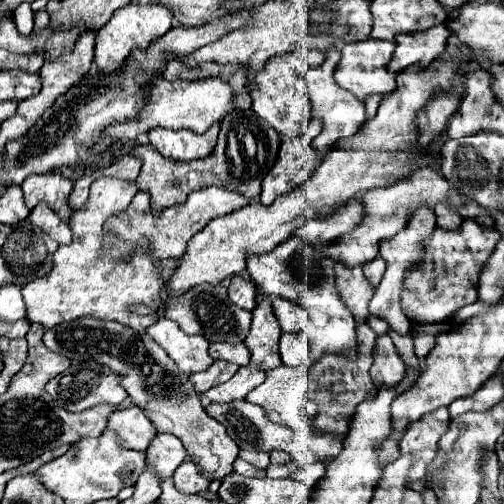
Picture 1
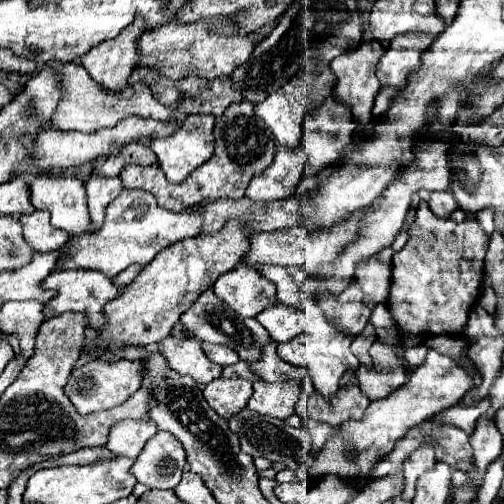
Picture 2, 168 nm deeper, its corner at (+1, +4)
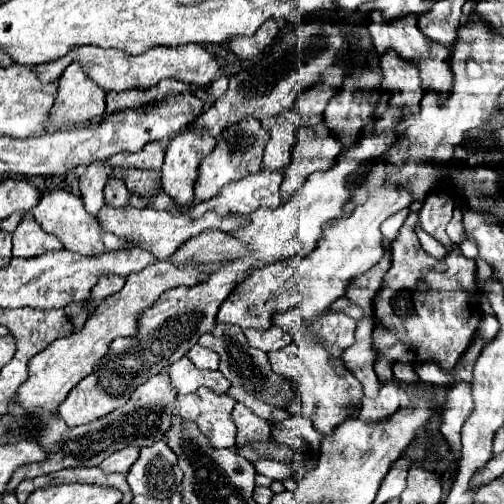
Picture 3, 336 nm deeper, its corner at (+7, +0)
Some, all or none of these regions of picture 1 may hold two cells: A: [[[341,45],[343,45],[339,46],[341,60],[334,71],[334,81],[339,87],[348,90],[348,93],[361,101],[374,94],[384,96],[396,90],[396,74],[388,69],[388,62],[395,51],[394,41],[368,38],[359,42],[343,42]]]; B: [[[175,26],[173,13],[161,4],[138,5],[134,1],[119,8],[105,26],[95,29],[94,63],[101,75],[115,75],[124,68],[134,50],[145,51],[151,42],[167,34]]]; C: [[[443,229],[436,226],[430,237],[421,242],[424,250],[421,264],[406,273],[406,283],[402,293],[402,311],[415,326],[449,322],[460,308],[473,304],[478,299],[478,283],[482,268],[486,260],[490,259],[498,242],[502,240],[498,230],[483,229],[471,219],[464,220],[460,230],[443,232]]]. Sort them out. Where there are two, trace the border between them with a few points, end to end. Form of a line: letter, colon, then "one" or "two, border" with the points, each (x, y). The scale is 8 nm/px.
A: one
B: one
C: one

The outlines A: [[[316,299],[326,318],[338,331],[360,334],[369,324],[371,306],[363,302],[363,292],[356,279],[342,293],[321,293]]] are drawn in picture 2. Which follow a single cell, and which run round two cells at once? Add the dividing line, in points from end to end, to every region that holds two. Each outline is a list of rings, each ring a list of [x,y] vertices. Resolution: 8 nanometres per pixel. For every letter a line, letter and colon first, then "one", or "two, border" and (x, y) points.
A: one

